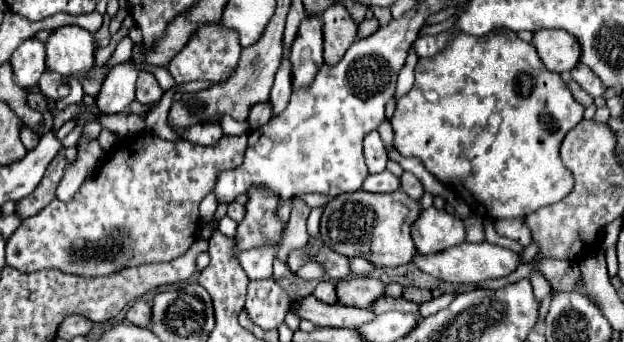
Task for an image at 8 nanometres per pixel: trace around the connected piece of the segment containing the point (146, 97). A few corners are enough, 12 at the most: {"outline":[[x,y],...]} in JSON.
{"outline":[[151,72],[137,78],[137,100],[155,104],[163,96]]}

